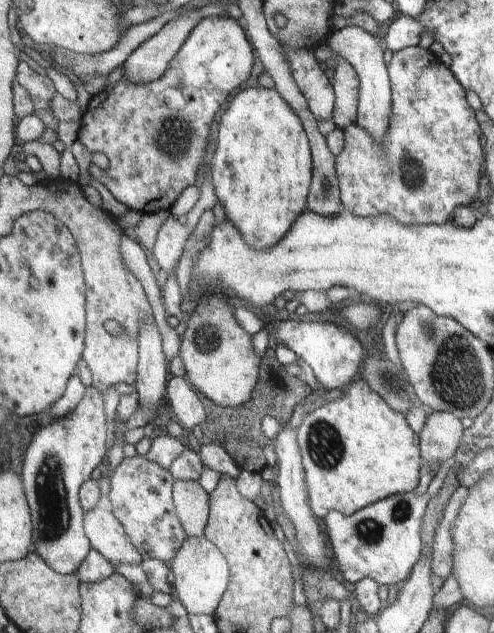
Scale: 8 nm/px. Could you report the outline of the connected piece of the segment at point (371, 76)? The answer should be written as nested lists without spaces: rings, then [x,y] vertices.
[[[347,26],[340,30],[331,31],[324,43],[355,70],[358,94],[354,124],[365,130],[367,136],[371,136],[371,140],[381,142],[383,134],[387,132],[389,116],[391,115],[390,83],[383,61],[383,43],[380,38],[357,26]]]

